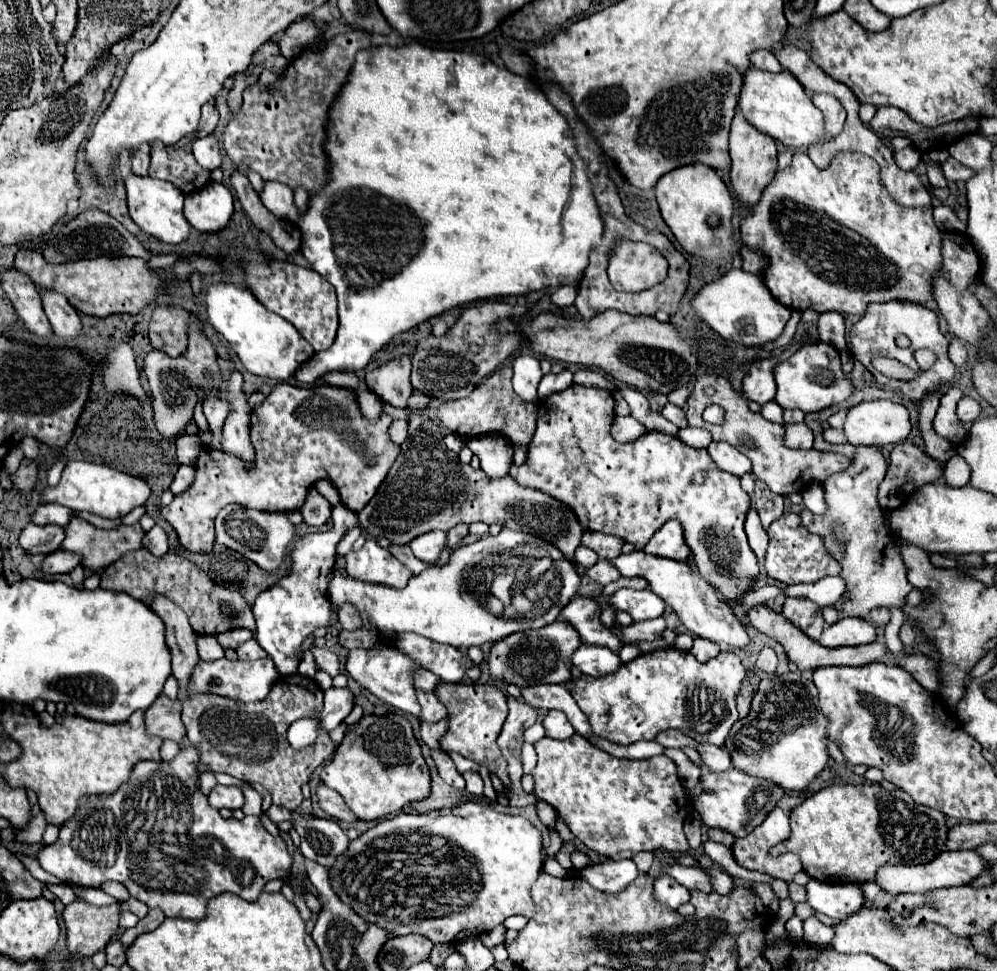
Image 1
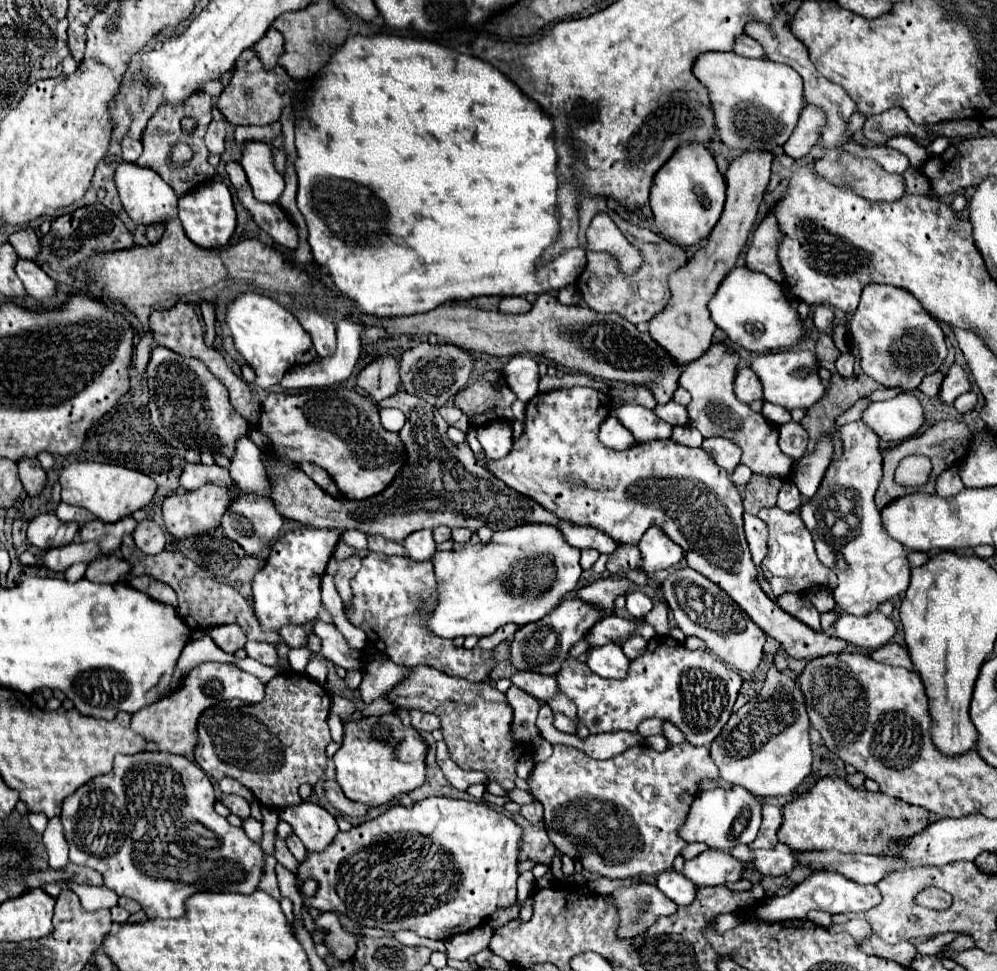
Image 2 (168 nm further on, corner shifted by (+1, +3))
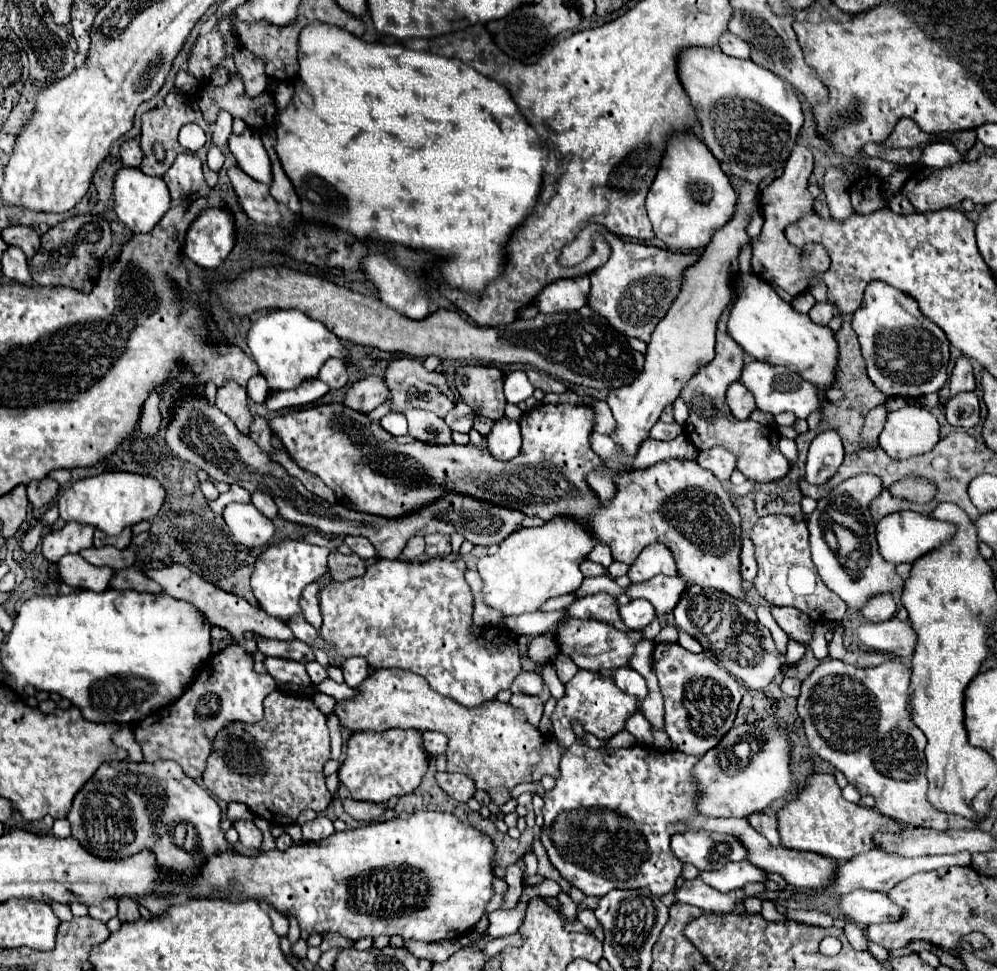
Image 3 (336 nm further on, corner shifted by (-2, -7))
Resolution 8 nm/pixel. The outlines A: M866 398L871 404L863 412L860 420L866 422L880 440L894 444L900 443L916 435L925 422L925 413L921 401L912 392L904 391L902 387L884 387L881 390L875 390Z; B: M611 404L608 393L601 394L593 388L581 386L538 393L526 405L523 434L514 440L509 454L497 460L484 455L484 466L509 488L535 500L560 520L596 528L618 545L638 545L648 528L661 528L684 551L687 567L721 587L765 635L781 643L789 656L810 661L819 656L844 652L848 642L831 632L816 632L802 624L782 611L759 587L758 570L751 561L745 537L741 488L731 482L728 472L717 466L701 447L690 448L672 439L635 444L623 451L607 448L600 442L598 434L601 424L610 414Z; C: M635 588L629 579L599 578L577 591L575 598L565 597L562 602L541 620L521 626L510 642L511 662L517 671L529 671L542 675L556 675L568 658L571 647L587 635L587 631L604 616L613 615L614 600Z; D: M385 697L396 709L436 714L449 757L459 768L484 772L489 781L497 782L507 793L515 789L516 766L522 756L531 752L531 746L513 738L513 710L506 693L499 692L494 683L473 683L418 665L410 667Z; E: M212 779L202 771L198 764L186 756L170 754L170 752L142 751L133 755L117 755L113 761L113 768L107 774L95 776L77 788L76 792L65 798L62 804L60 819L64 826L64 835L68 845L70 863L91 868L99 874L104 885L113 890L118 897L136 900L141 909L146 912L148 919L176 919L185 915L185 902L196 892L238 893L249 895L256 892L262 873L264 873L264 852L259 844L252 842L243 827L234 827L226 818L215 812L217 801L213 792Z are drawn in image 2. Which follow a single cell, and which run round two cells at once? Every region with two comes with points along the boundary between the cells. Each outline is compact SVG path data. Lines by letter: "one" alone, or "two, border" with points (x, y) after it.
A: two, border (903, 389), (889, 399), (877, 400), (871, 403)
B: one
C: two, border (575, 598), (597, 606), (600, 609), (610, 610)
D: one
E: one

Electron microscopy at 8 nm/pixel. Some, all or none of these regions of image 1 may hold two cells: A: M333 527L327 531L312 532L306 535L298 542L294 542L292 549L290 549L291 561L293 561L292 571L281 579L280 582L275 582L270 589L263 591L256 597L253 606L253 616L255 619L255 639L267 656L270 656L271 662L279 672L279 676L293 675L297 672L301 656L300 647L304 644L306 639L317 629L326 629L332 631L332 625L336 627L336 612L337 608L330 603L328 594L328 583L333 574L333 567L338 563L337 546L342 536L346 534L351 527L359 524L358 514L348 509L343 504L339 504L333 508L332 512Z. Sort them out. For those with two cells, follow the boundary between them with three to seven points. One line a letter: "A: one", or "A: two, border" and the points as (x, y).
A: one

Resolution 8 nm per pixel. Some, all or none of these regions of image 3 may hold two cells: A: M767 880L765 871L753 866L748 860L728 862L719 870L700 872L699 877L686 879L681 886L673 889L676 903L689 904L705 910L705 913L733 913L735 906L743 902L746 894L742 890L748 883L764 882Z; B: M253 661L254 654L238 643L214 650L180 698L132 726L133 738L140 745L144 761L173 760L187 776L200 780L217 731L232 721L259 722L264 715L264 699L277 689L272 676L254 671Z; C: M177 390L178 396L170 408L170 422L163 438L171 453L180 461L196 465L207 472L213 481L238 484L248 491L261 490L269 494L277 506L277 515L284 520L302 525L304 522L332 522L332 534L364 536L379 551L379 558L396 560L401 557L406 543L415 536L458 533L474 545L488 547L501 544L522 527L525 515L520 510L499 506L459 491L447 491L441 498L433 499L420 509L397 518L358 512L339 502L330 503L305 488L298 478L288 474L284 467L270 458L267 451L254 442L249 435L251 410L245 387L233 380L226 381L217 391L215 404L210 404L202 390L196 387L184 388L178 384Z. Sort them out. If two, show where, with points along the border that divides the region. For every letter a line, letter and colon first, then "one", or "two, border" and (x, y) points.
A: two, border (699, 876), (702, 881), (721, 892), (733, 892), (736, 889), (741, 889)
B: one
C: two, border (215, 402), (241, 431), (248, 434)

